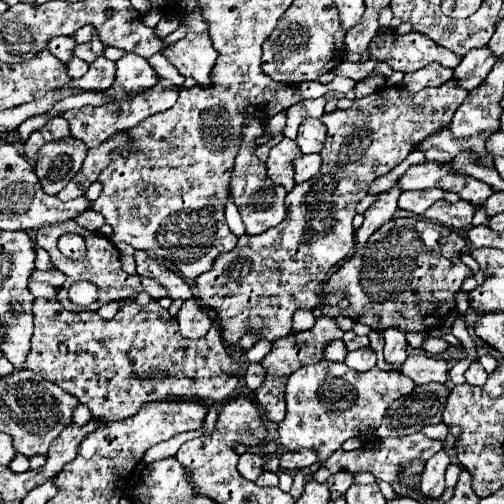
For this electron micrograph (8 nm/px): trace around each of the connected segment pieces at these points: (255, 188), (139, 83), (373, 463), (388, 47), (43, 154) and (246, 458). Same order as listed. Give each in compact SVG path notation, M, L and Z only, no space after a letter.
M248 117L248 123L242 131L240 151L236 155L236 167L232 171L232 183L230 183L230 193L232 193L232 197L240 209L240 215L242 215L242 221L246 225L248 235L258 235L264 229L278 225L286 217L286 207L284 207L286 191L284 191L284 187L278 187L268 179L264 163L254 153L256 151L256 139L260 135L264 135L264 125L260 123L260 119Z
M124 53L124 57L116 61L116 77L112 87L96 93L104 95L106 103L120 103L152 87L156 81L158 75L146 59L140 59L136 53Z
M412 433L412 435L404 435L404 437L386 437L386 439L374 439L364 443L364 447L356 449L356 451L334 451L326 463L314 473L314 479L318 483L324 483L330 475L338 473L338 471L348 471L348 473L358 473L358 471L370 471L378 481L386 481L386 483L404 483L402 481L402 471L404 471L404 463L410 463L414 459L426 461L432 455L436 455L442 449L442 441L434 441L424 437L422 433Z
M408 33L398 39L394 39L394 35L388 35L384 41L372 45L370 57L378 61L386 61L394 71L402 71L402 73L418 71L434 61L444 67L456 69L462 59L456 53L436 45L432 39L418 33Z
M74 137L44 143L34 163L42 189L48 195L56 195L80 171L84 157L86 147Z
M244 453L240 455L240 461L238 461L238 471L242 477L250 479L250 481L256 481L258 475L262 473L264 469L264 461L260 455L256 453Z

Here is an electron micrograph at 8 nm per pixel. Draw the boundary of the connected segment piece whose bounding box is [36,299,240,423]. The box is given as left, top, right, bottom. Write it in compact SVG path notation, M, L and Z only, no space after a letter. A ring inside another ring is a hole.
M154 299L148 305L136 305L132 301L126 301L110 321L102 319L94 311L78 313L78 319L72 323L72 347L62 347L60 343L60 347L52 351L52 365L46 363L46 359L38 361L36 365L44 379L56 383L66 393L78 397L78 401L90 409L92 417L100 419L102 423L132 417L144 403L164 401L170 397L196 399L206 405L224 403L232 397L240 377L240 365L228 357L222 345L220 327L216 323L204 337L196 341L184 339L178 331L176 319Z

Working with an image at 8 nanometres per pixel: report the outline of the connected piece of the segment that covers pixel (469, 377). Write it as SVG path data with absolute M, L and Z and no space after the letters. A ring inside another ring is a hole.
M472 361L468 371L466 371L466 383L470 385L484 385L488 379L488 373L484 371L484 367L478 361Z

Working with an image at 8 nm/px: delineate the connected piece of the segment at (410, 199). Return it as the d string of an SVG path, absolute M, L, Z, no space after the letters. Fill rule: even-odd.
M424 189L424 191L404 191L398 199L398 207L400 209L408 209L412 213L422 215L428 207L432 207L432 203L444 199L446 191L440 189Z

